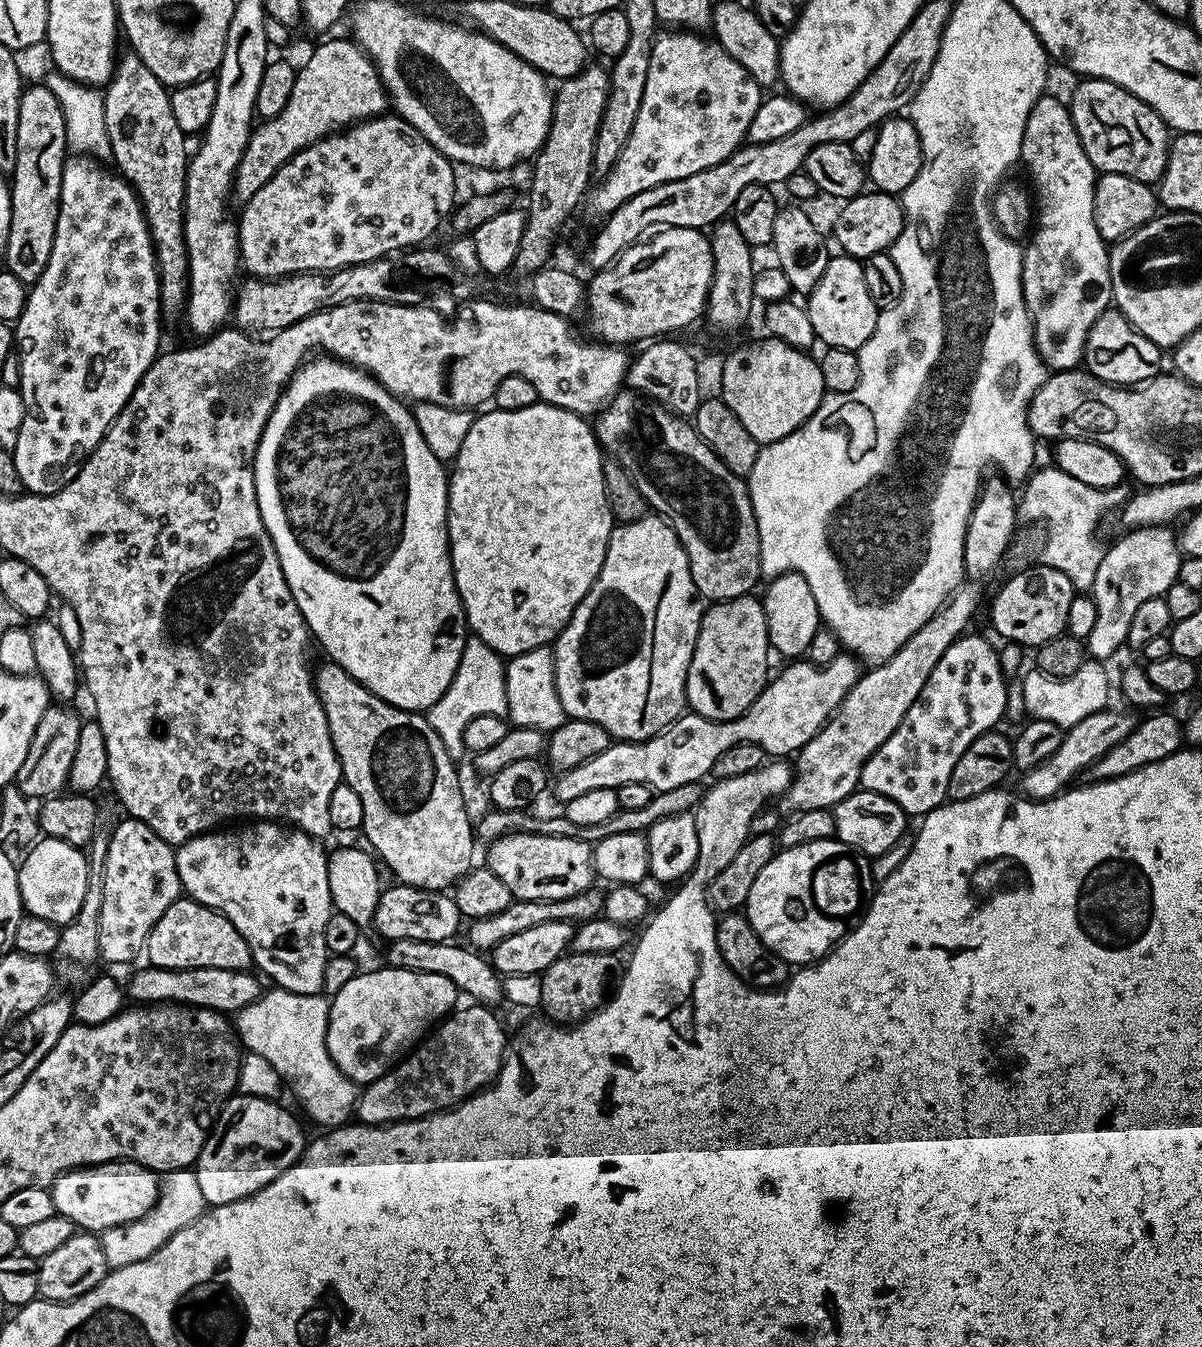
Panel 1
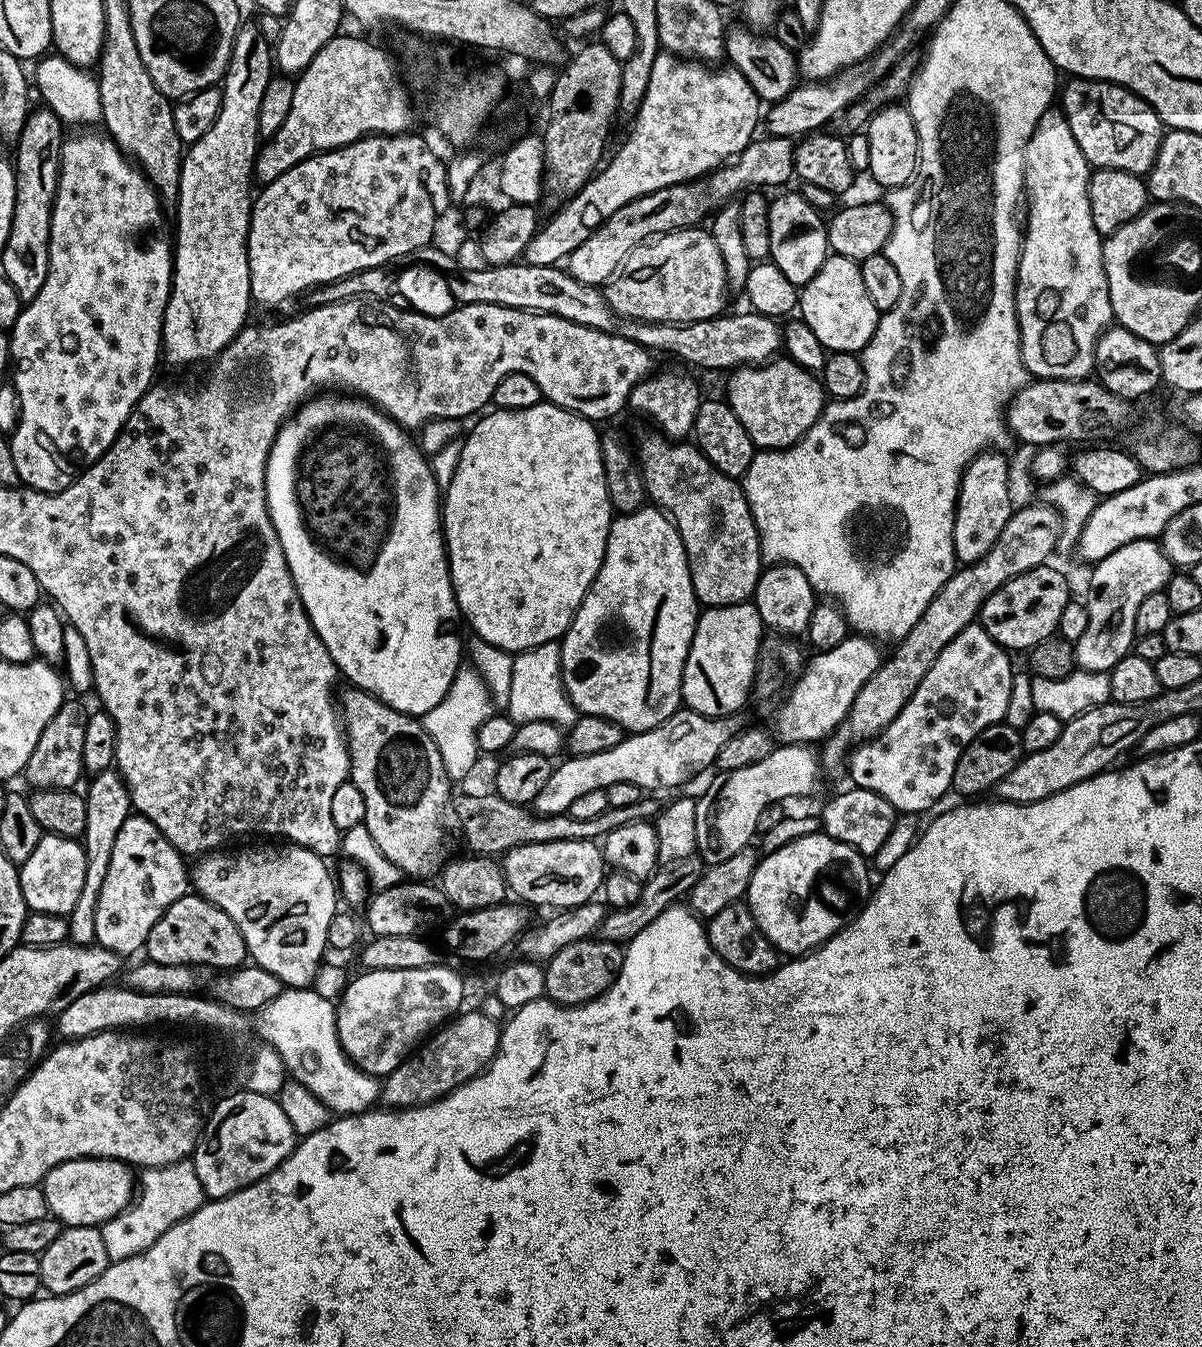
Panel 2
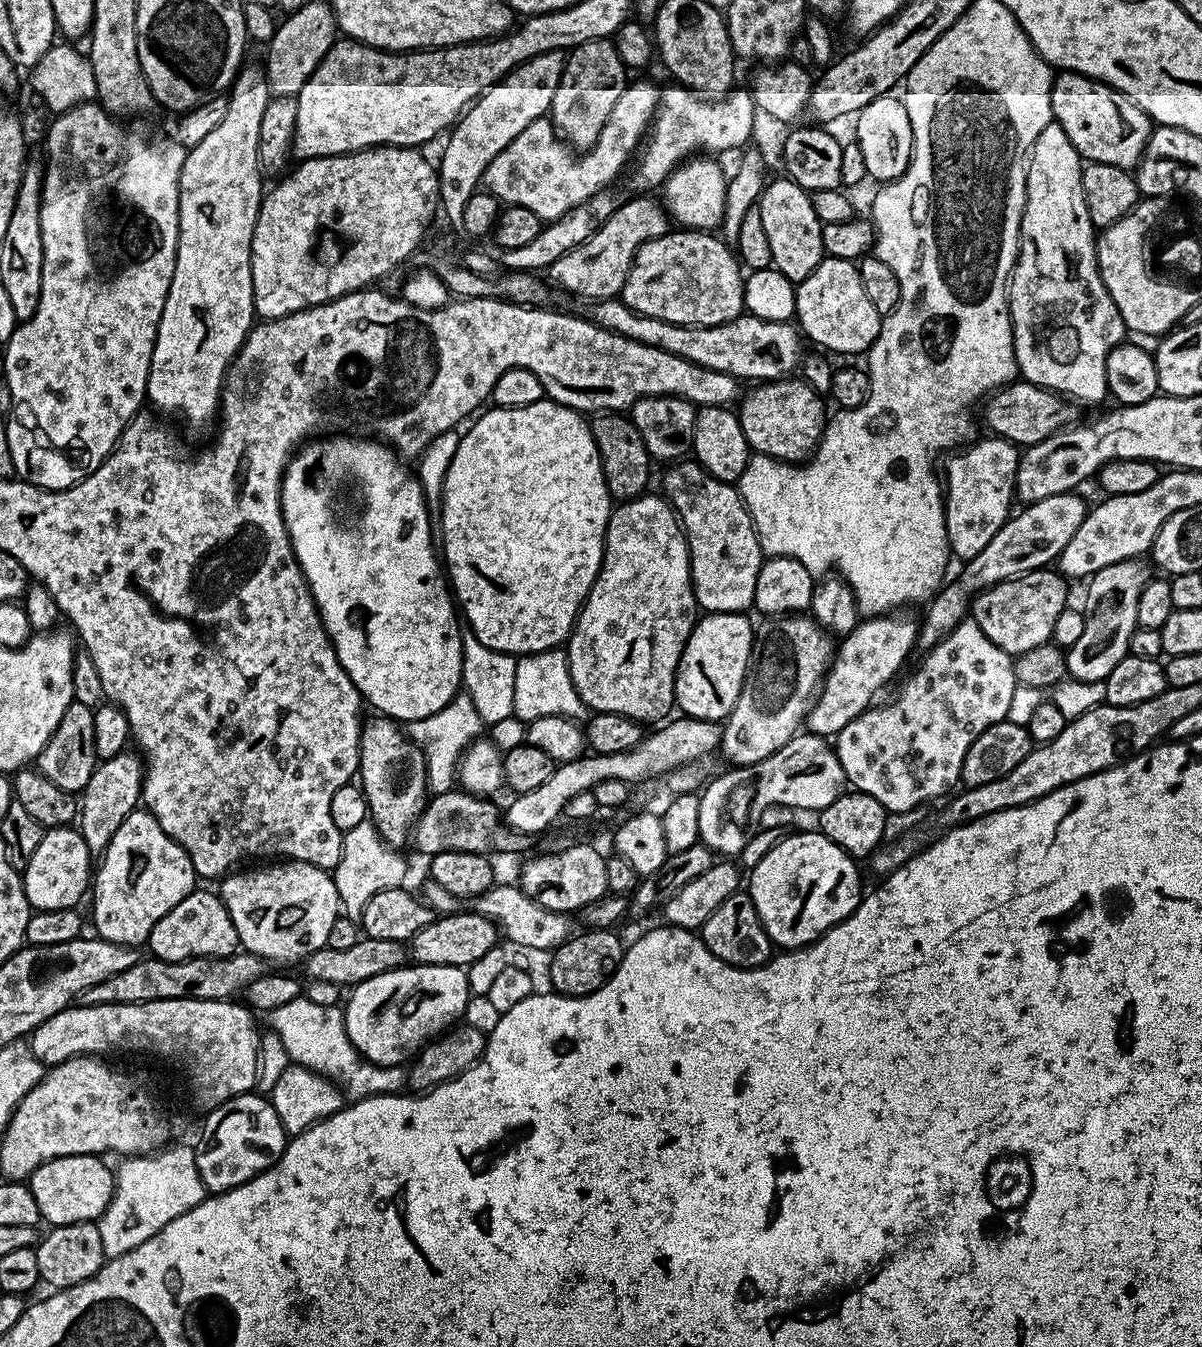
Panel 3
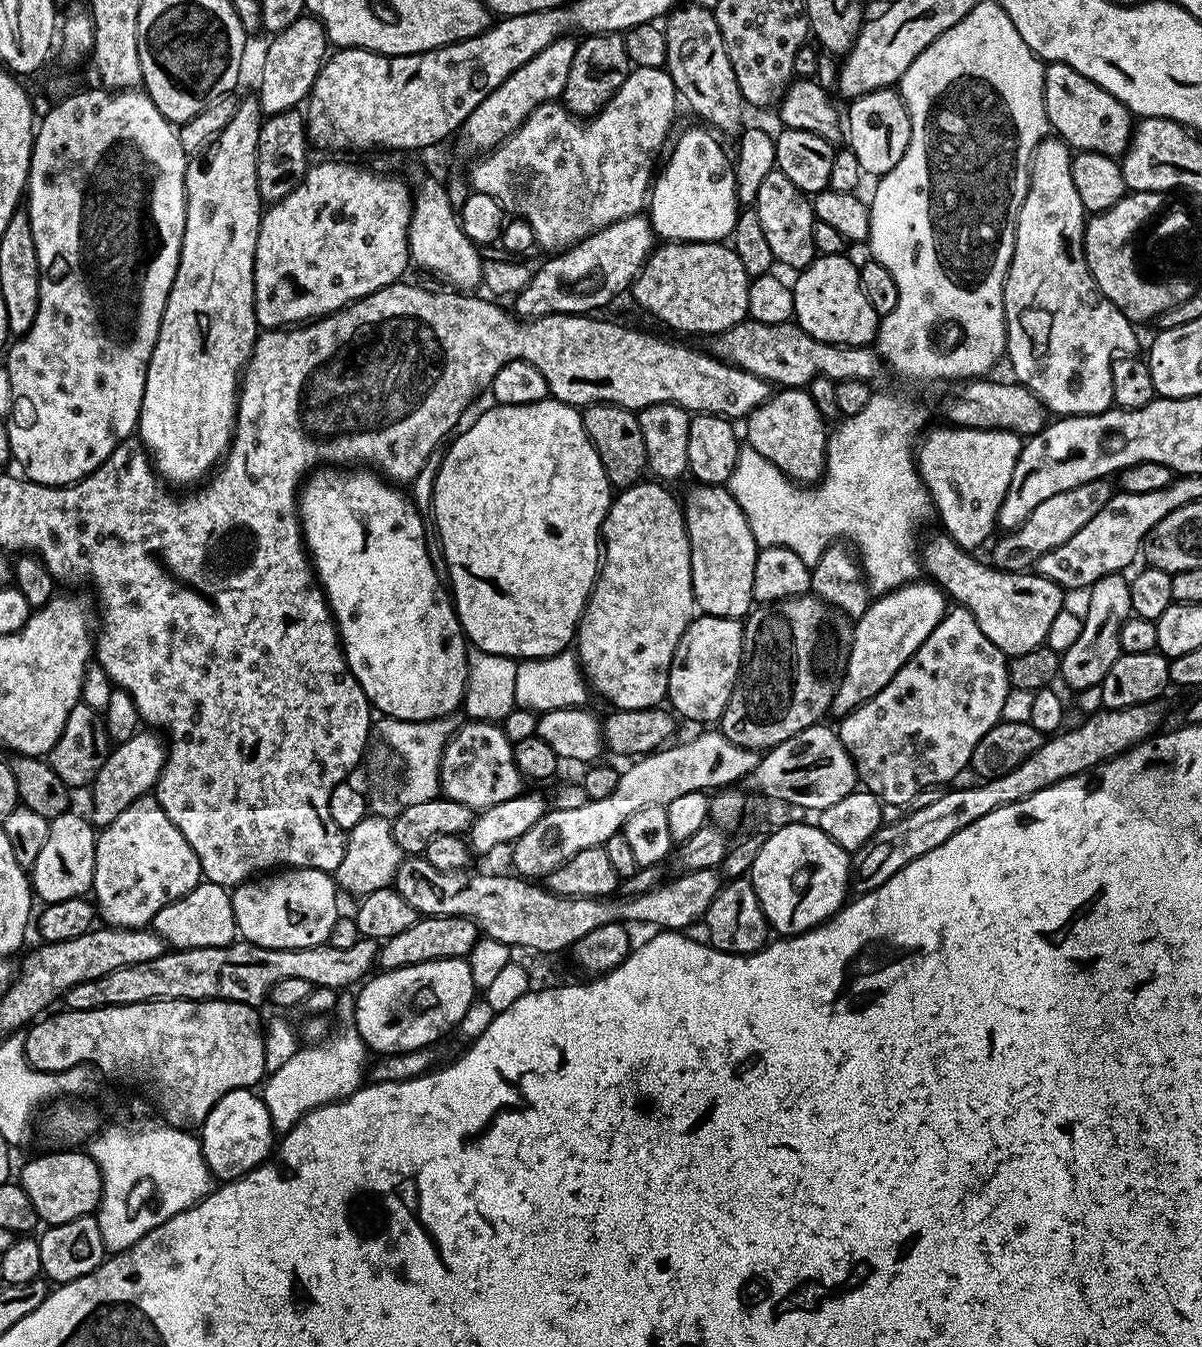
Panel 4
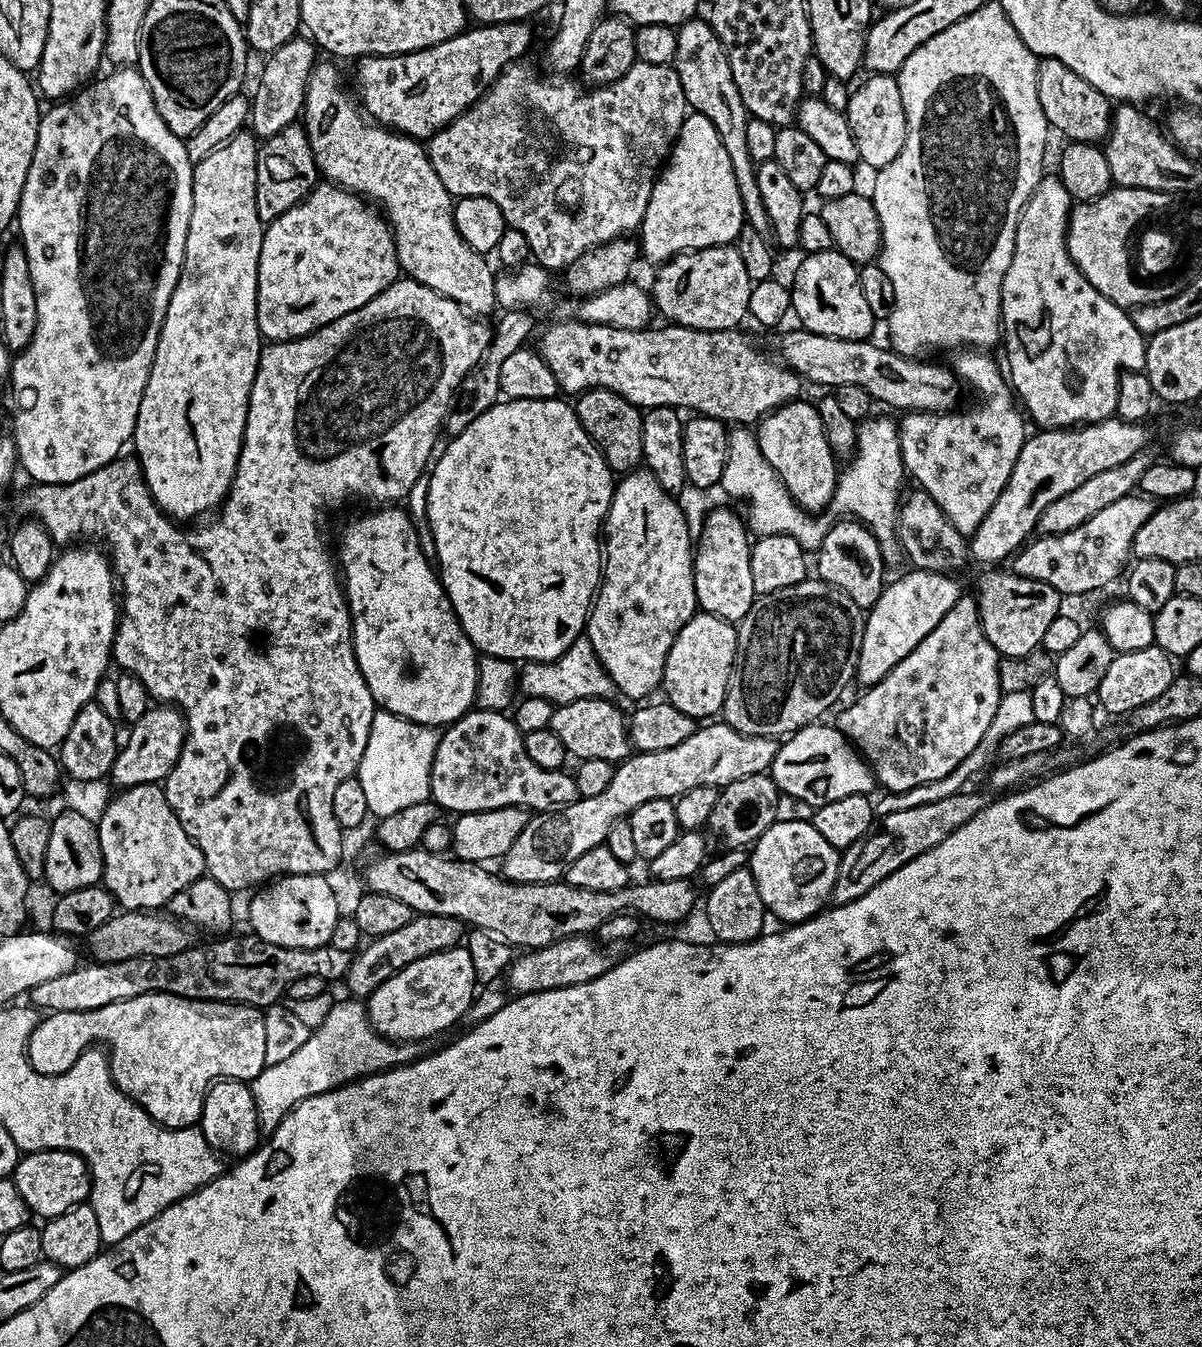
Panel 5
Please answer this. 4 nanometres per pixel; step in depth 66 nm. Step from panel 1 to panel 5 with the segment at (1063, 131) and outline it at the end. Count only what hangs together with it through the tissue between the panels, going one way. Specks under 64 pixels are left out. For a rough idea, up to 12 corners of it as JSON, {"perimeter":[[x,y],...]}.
{"perimeter":[[1048,174],[1002,278],[1006,372],[1044,430],[1115,413],[1146,337],[1068,253]]}

